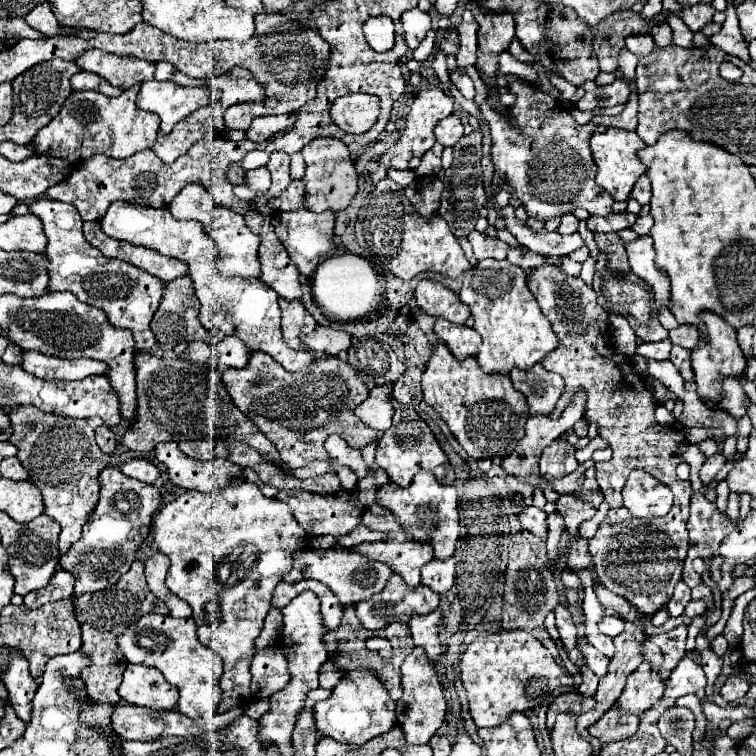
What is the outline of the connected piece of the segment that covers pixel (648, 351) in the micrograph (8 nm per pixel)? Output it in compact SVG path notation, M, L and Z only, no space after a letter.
M669 338L659 340L659 342L641 342L637 346L637 354L645 358L653 358L653 360L667 360L671 346L673 344L669 342Z

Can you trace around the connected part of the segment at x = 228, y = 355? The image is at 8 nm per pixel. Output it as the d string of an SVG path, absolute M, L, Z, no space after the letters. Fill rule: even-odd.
M227 336L221 344L217 344L215 346L215 352L217 352L217 356L211 360L211 366L215 370L217 368L223 368L223 366L239 368L251 356L251 350L245 344L241 344L237 338L233 338L233 336Z

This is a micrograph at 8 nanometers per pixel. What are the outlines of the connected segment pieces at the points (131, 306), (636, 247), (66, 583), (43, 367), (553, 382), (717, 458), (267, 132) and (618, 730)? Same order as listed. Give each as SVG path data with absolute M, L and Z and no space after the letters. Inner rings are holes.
M41 198L31 202L29 208L41 218L45 236L49 240L45 250L49 258L49 290L73 292L81 302L101 308L113 326L131 330L139 350L153 348L155 338L149 330L149 322L163 300L165 282L133 264L103 256L95 246L85 240L81 230L83 220L71 204Z
M641 236L641 238L633 240L633 242L629 242L627 244L627 254L629 254L631 270L653 288L657 310L661 310L661 306L671 308L669 278L665 278L665 274L653 264L655 250L653 250L651 238L649 236Z
M59 570L55 572L53 580L49 582L49 586L37 590L37 592L29 592L25 596L25 606L27 608L37 608L45 602L53 602L53 600L63 600L63 598L69 598L73 594L73 586L75 586L77 578L67 572L67 570Z
M37 350L23 352L21 368L43 380L83 380L95 374L107 374L109 370L109 366L101 360L61 360L37 354Z
M537 362L529 370L511 370L509 378L513 380L513 386L529 400L531 416L549 414L555 408L555 402L565 386L563 378L545 370L541 362Z
M715 454L715 456L711 456L711 458L705 460L705 464L703 464L701 472L699 472L699 476L701 476L701 480L703 480L705 486L709 486L715 480L715 476L723 468L723 464L725 464L725 456L723 454Z
M295 112L281 114L281 116L269 116L269 114L267 116L259 116L259 118L253 120L253 124L249 126L249 130L245 134L253 142L263 142L263 140L271 138L273 134L277 134L279 130L293 126L295 120L297 120Z
M613 704L595 724L589 726L589 734L597 738L601 744L617 742L623 738L629 738L637 732L639 716L623 714L617 704Z

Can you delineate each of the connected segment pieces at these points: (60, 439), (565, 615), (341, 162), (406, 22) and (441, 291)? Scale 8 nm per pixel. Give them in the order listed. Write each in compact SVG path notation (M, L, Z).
M33 404L15 406L7 412L7 416L13 430L9 442L17 446L17 458L29 472L29 480L41 490L45 514L61 524L59 554L67 554L69 548L79 540L83 524L99 502L97 476L109 464L109 456L99 450L93 432L103 422L97 416L87 420L57 416L51 412L43 412Z
M559 602L553 612L555 612L555 618L557 618L557 630L561 634L561 642L563 642L563 646L567 650L571 650L575 646L575 642L577 642L577 628L573 624L571 612L563 602Z
M315 138L301 150L301 154L305 158L303 182L307 186L307 208L313 212L339 212L347 208L357 192L357 172L347 146L337 138Z
M419 8L403 12L401 24L405 30L405 44L409 46L409 50L415 50L421 44L421 40L427 36L427 32L431 30L429 14L421 12Z
M421 280L415 290L415 300L423 312L431 316L441 316L449 322L465 324L465 320L469 318L469 306L463 304L451 288L443 286L437 280Z

